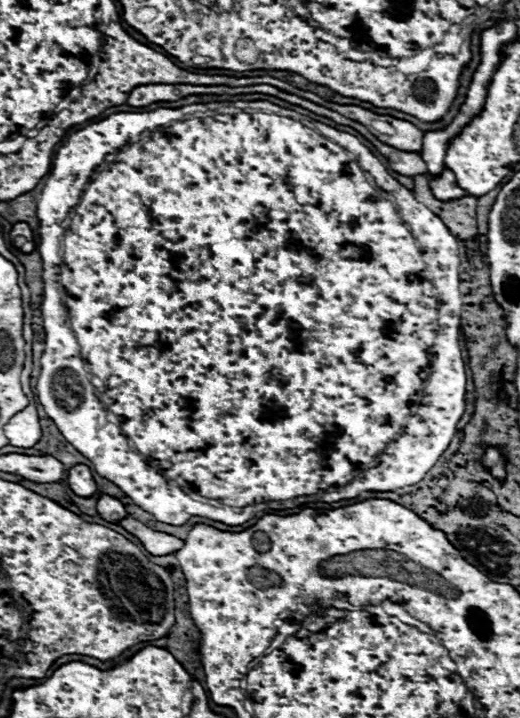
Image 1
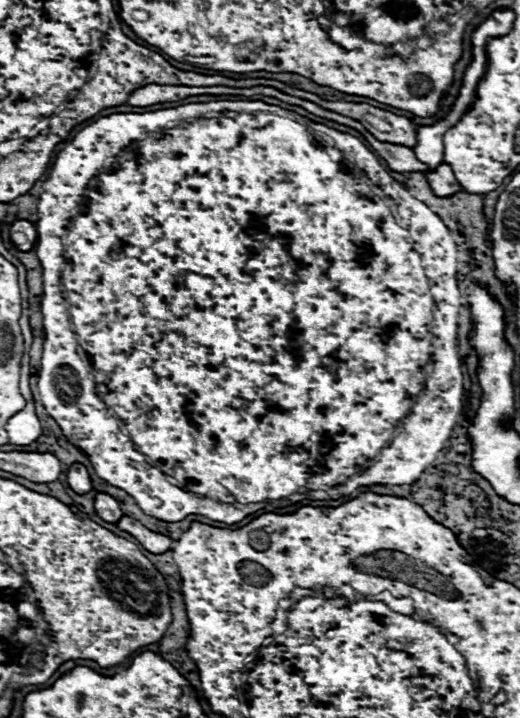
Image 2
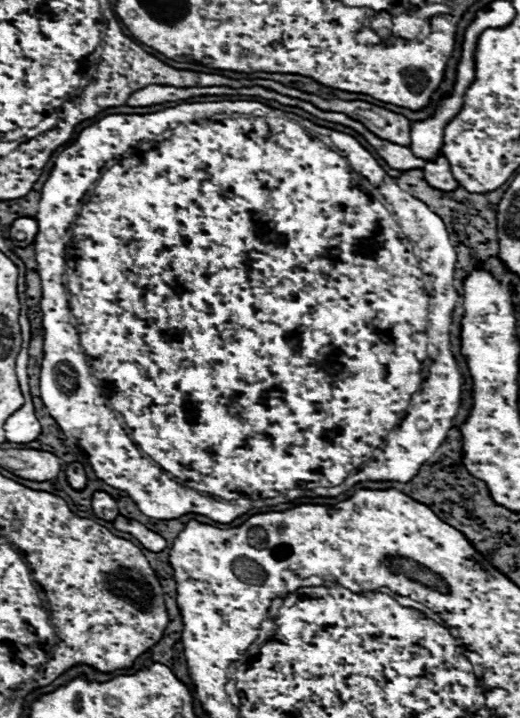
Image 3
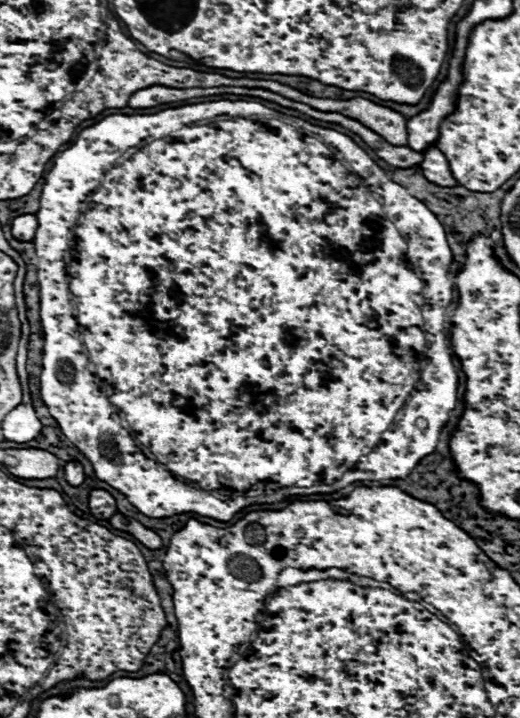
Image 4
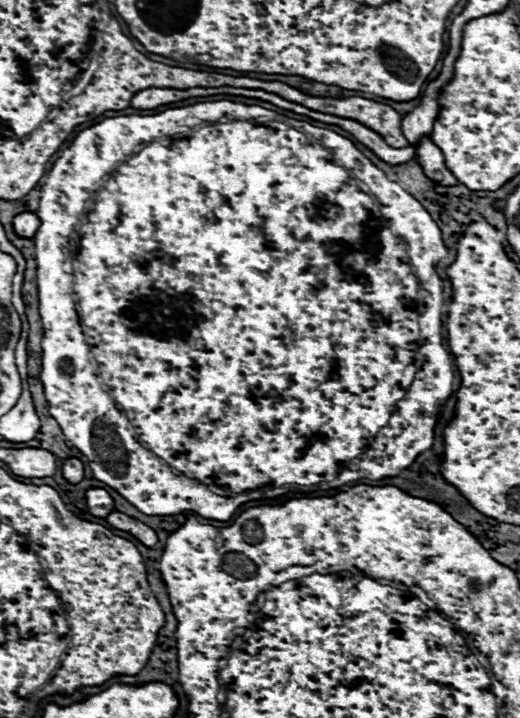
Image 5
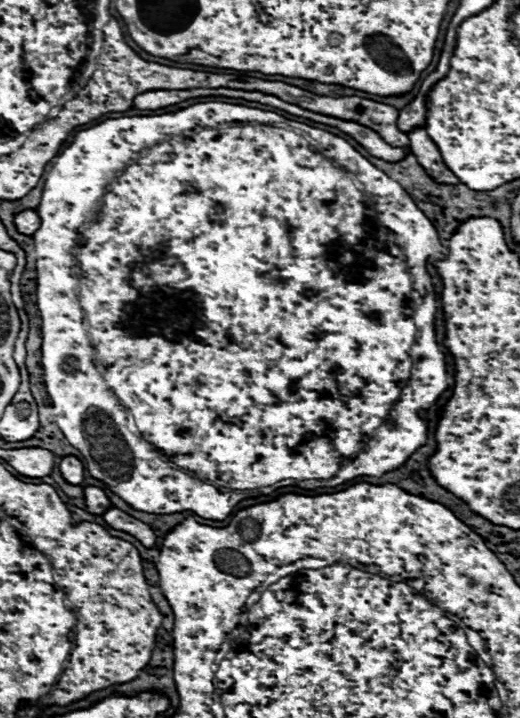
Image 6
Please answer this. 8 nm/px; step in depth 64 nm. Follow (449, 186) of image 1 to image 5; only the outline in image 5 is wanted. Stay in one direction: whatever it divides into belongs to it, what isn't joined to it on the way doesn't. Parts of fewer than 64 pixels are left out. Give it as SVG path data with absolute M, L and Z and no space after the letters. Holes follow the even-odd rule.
M422 138L422 142L416 146L416 152L418 152L418 164L422 166L424 174L430 180L438 182L440 186L456 186L458 184L458 180L446 168L440 148L430 138Z

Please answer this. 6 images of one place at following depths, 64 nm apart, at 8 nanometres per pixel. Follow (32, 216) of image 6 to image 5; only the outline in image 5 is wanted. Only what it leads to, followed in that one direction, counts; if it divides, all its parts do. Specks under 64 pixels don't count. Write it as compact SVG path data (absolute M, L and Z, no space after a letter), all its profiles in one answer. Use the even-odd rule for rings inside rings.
M22 212L14 218L14 232L20 238L32 238L32 234L38 230L38 226L40 226L40 220L32 212Z

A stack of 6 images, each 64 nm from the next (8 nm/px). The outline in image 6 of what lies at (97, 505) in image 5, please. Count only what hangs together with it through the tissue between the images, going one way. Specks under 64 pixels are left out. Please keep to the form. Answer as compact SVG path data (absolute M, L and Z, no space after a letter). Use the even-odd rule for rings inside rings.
M86 486L84 488L84 500L86 500L86 510L90 514L102 516L108 508L112 508L112 502L106 496L106 492L102 488L96 488L96 486Z

